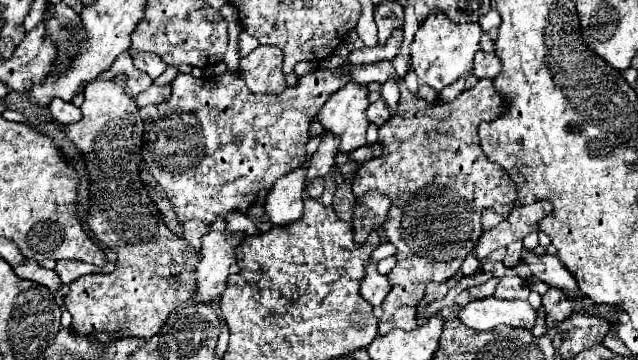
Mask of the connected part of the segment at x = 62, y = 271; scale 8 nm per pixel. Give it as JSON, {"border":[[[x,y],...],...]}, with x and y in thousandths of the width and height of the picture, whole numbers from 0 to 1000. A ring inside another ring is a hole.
{"border":[[[89,722],[86,756],[96,772],[96,789],[111,789],[114,778],[133,767],[133,761],[149,761],[149,756],[177,756],[180,750],[180,728],[165,733],[161,744],[149,739],[149,733],[136,733],[136,728],[121,728],[121,722]]]}

